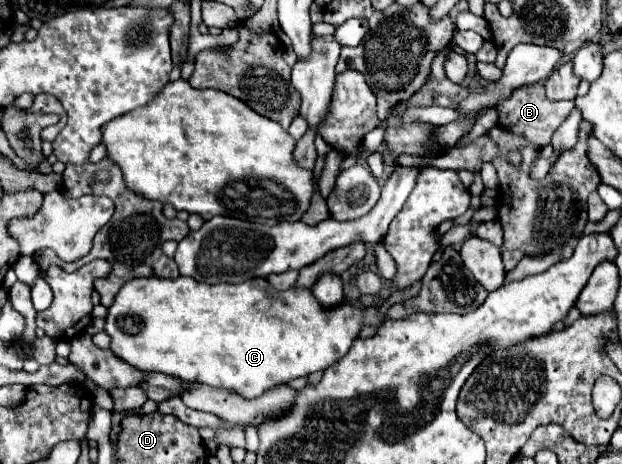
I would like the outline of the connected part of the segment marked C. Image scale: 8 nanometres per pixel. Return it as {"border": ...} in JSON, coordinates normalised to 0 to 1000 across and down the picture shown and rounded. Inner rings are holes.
{"border":[[[288,595],[281,603],[214,599],[201,608],[175,664],[169,711],[178,724],[178,759],[220,797],[262,802],[301,823],[368,836],[384,853],[413,858],[439,832],[519,802],[558,763],[584,703],[613,707],[616,690],[619,681],[603,655],[574,664],[551,647],[532,668],[516,659],[497,621],[442,625],[426,599],[397,603],[394,612],[326,612]]]}

